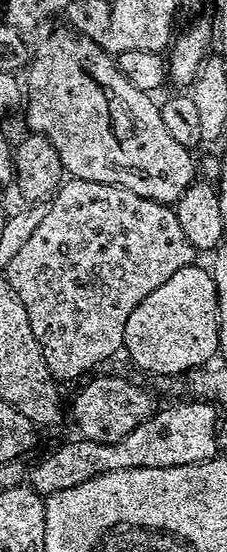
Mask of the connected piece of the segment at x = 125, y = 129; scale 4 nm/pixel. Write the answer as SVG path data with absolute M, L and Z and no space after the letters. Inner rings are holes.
M68 27L64 29L52 29L44 37L44 42L40 46L35 46L34 56L31 58L30 64L27 66L28 81L26 77L26 108L23 110L24 117L28 120L28 129L33 133L50 139L50 143L54 143L54 147L58 151L58 159L62 159L64 164L64 172L69 178L77 181L89 181L90 183L106 183L107 185L117 185L118 187L126 187L126 191L134 191L134 195L142 195L146 199L154 199L163 205L175 206L176 203L192 188L196 177L196 161L193 150L182 147L182 143L176 142L171 136L170 131L166 131L166 123L162 123L162 115L160 114L160 105L155 101L153 94L138 91L138 87L134 87L134 83L130 83L130 79L126 79L126 75L122 75L122 71L116 66L116 57L108 53L102 47L98 47L98 43L94 43L89 37L83 37L82 34Z

